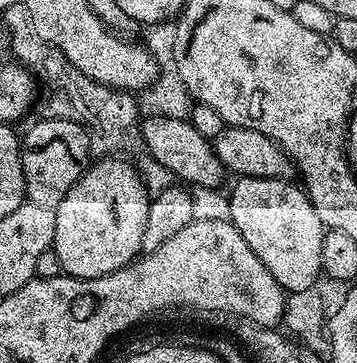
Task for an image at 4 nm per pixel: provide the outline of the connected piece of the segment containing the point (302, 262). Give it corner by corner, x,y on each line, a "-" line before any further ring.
265,177
240,178
239,183
229,191
231,200
231,223
245,237
245,245
261,257
261,265
273,273
273,277
283,287
284,292
304,291
318,284
321,279
321,241
325,230
321,217
317,217
317,209
309,201
306,191
298,182
291,183
287,179
266,179

